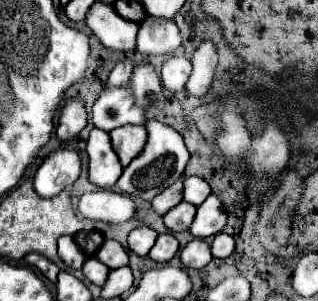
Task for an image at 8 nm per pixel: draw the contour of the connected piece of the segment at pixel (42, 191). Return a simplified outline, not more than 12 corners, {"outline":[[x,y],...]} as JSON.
{"outline":[[75,149],[45,157],[35,175],[35,191],[55,197],[81,171]]}

